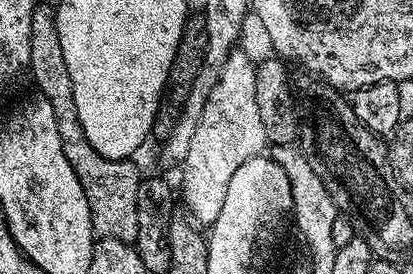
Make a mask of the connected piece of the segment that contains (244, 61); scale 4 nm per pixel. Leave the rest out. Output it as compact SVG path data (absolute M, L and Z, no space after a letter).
M241 50L229 52L227 65L223 65L223 73L207 97L199 129L195 129L195 137L191 137L191 149L187 149L187 157L180 168L180 194L181 191L185 194L188 214L201 225L212 225L219 217L227 198L227 187L239 165L258 158L264 152L261 150L267 147L257 100L257 68L254 60L249 60L248 53Z

